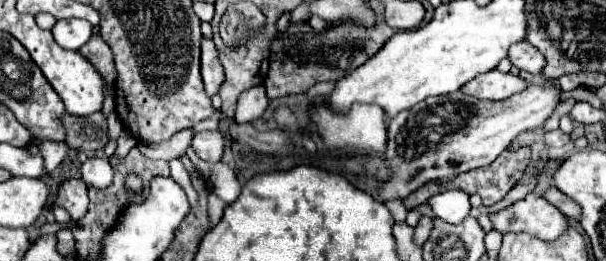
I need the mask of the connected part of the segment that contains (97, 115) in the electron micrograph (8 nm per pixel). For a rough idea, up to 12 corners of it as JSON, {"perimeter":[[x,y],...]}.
{"perimeter":[[102,112],[62,116],[66,144],[98,150],[108,142]]}

